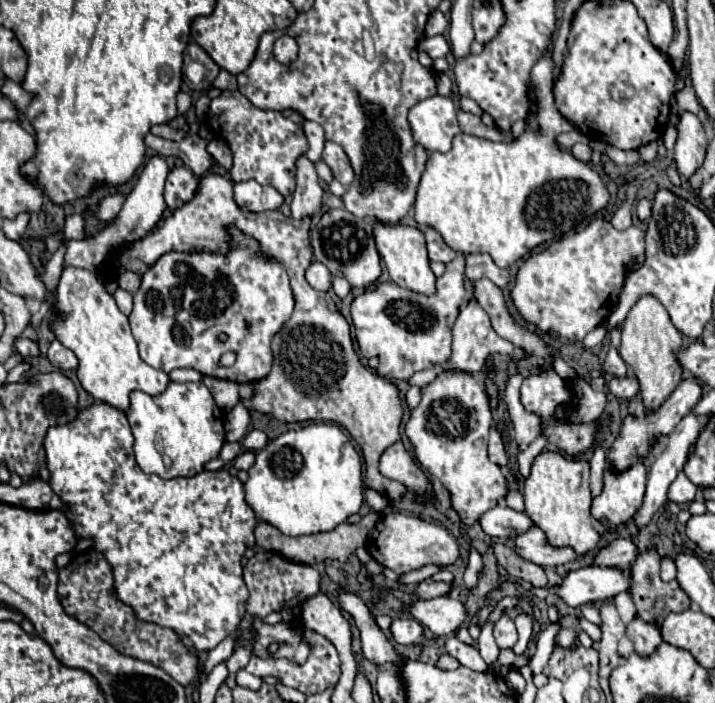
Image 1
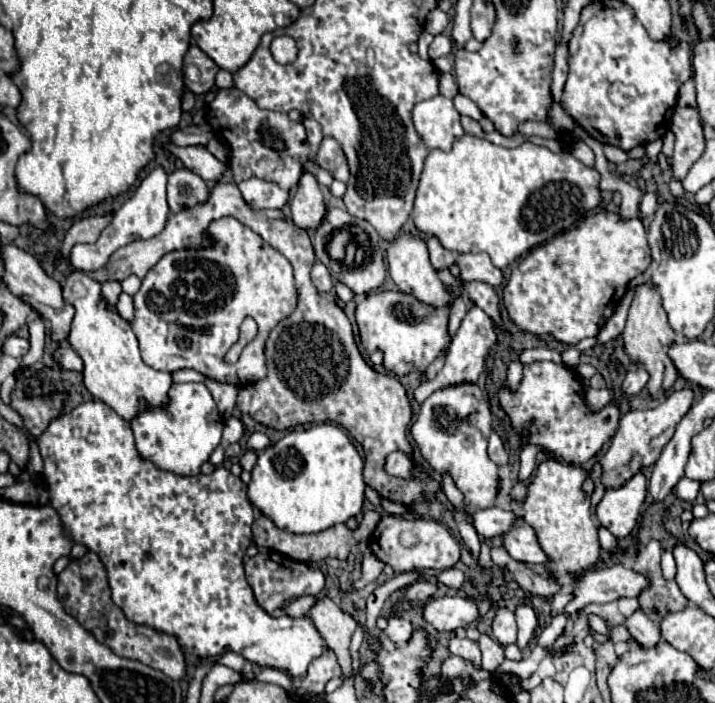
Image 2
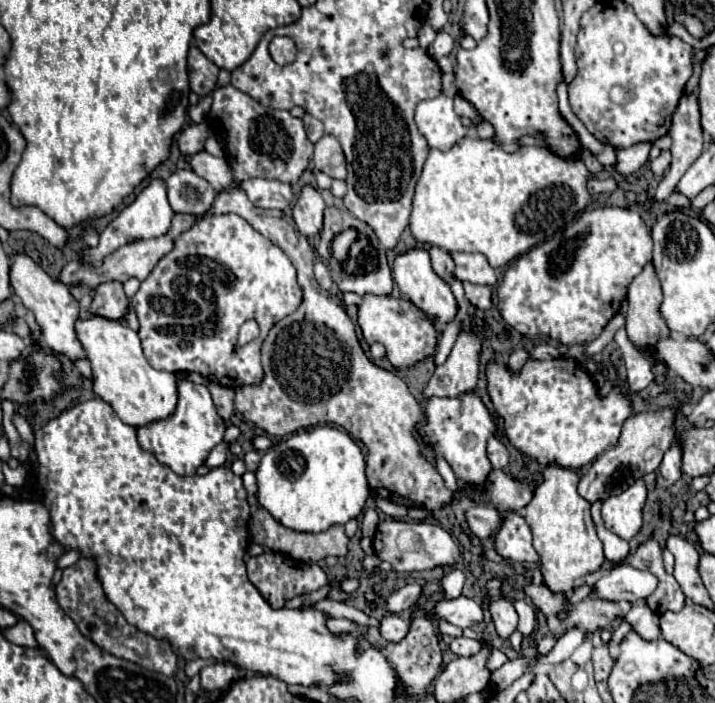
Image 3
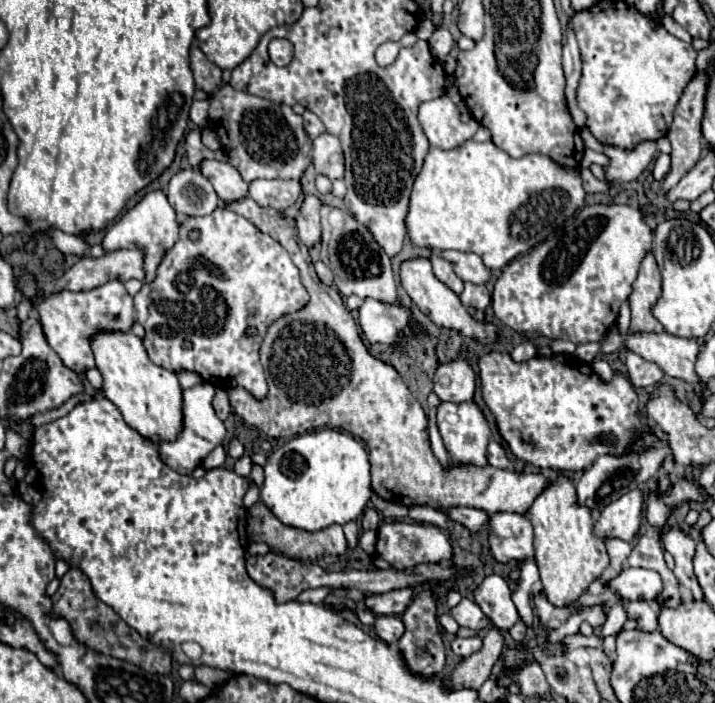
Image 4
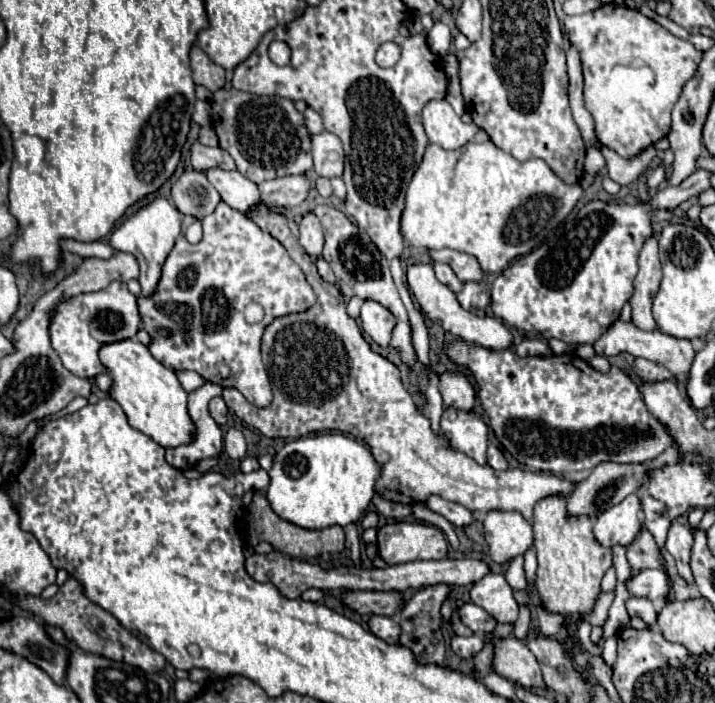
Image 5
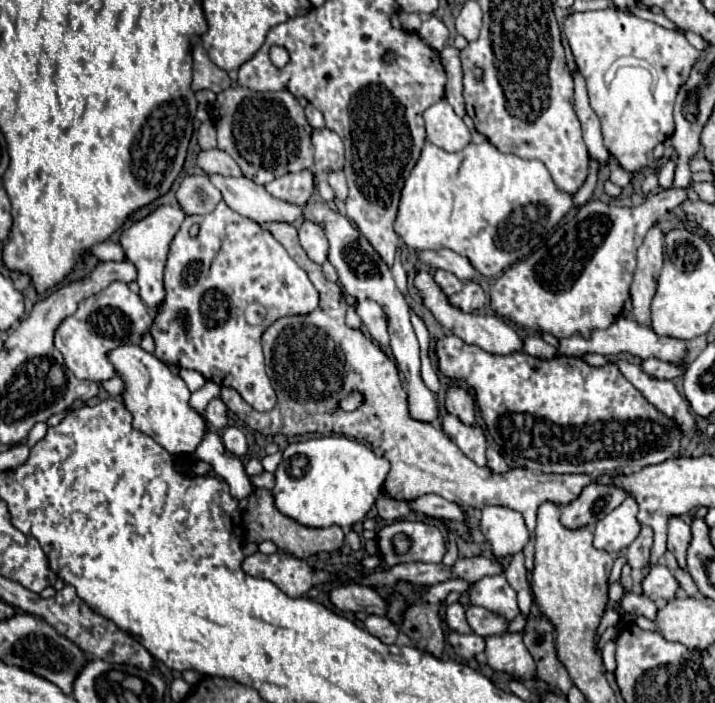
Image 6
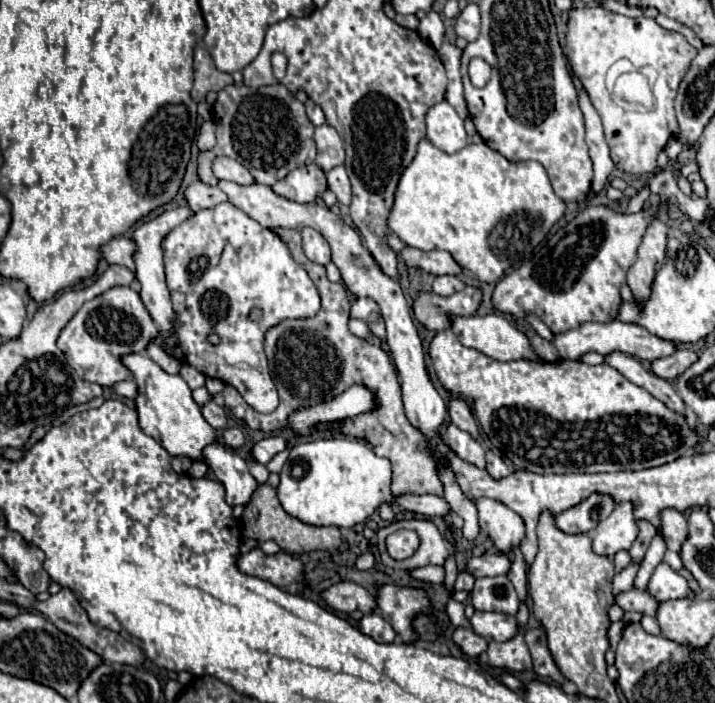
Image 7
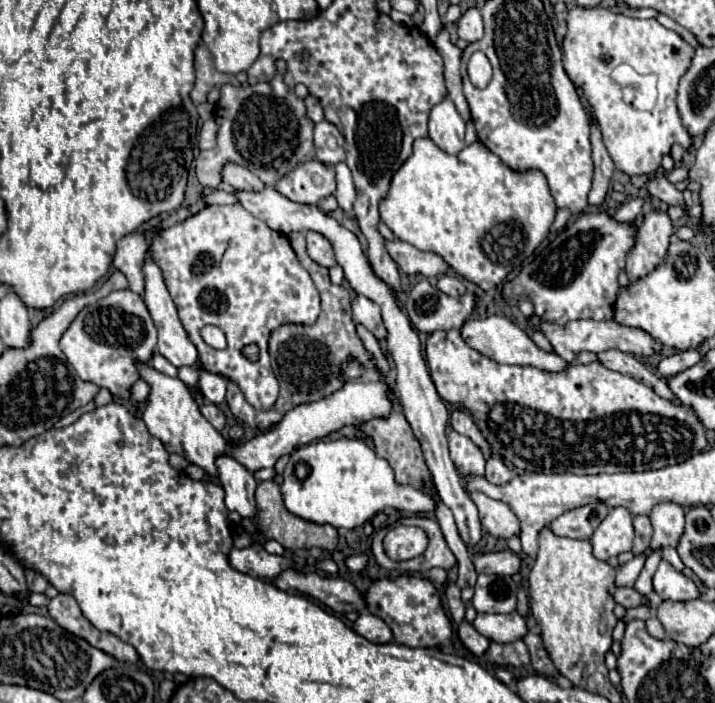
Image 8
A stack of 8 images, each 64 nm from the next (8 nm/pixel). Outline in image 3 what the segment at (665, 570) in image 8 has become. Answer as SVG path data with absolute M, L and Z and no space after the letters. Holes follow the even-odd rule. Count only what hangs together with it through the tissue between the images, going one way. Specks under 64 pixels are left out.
M618 564L610 574L594 582L594 594L600 600L644 600L656 590L656 576L646 570L636 570L630 564Z

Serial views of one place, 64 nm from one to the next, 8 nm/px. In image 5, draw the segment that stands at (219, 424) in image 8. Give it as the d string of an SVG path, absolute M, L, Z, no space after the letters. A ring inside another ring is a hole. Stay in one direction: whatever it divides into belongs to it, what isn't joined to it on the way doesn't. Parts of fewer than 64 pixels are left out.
M216 396L214 400L210 400L210 414L212 414L212 418L214 418L220 426L224 426L224 424L226 424L228 406L226 406L226 402L222 400L222 396Z

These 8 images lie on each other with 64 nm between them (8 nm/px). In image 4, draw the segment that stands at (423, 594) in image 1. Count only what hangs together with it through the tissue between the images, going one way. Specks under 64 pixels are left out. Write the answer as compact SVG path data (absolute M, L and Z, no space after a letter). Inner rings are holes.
M400 588L400 590L390 590L386 594L378 596L366 596L366 606L374 610L376 614L396 614L400 616L410 600L414 596L414 588Z

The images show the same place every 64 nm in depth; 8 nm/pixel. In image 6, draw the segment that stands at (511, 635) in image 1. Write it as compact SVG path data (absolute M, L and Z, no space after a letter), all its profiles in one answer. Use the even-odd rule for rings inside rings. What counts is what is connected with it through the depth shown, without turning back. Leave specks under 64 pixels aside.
M488 576L472 584L470 602L506 618L508 622L512 622L520 614L516 604L516 592L504 576Z

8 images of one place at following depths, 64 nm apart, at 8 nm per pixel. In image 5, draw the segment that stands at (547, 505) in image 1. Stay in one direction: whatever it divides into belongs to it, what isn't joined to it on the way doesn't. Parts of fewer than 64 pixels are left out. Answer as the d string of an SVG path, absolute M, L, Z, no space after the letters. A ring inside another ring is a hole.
M562 494L538 500L534 506L532 528L538 556L536 590L548 612L562 614L566 622L572 622L592 610L600 594L600 580L612 566L612 552L594 540L590 516L570 516L566 512L566 500L568 498Z

